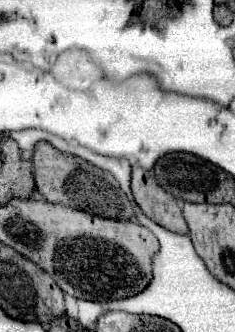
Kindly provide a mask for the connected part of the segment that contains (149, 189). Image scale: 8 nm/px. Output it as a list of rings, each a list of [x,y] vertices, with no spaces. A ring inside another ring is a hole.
[[[132,167],[132,195],[146,217],[156,221],[168,231],[188,233],[186,221],[182,219],[182,209],[170,193],[166,193],[152,177],[150,171],[142,167]]]

